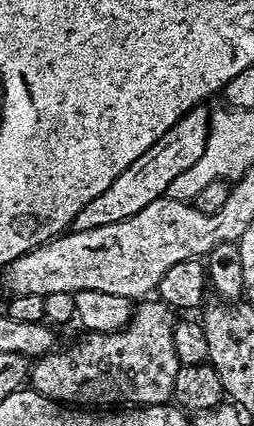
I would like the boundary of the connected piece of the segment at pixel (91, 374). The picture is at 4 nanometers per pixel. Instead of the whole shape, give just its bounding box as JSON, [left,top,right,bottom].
[28,298,181,410]

